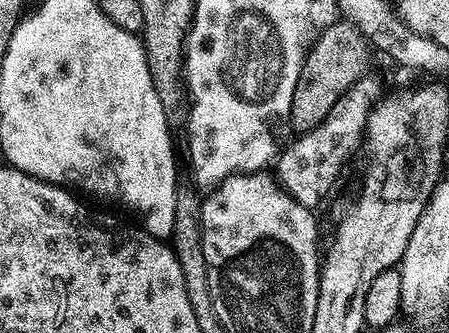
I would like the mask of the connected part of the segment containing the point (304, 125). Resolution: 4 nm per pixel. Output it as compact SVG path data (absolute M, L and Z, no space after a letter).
M340 23L329 25L316 38L315 45L312 48L310 45L309 51L303 57L301 74L297 78L297 87L293 90L293 106L291 107L291 118L289 121L290 127L296 128L296 133L302 134L316 128L329 114L329 110L333 110L333 106L337 106L337 98L341 98L341 94L345 94L345 90L349 86L353 86L353 82L357 82L363 76L368 75L367 50L369 51L369 44L367 40L351 23Z

